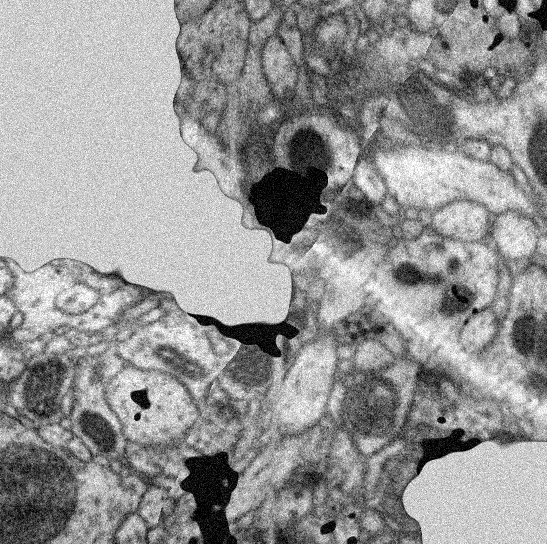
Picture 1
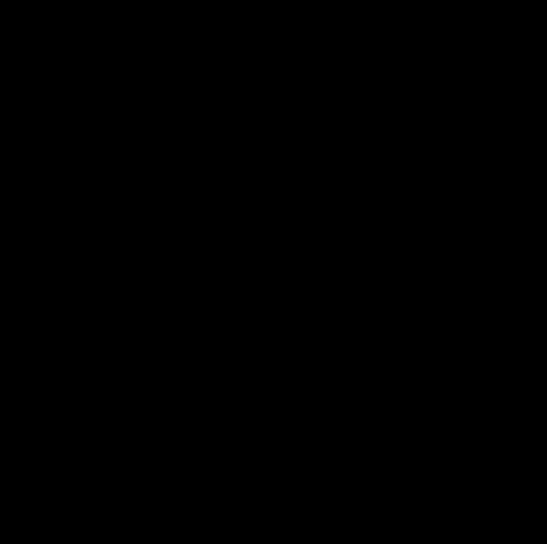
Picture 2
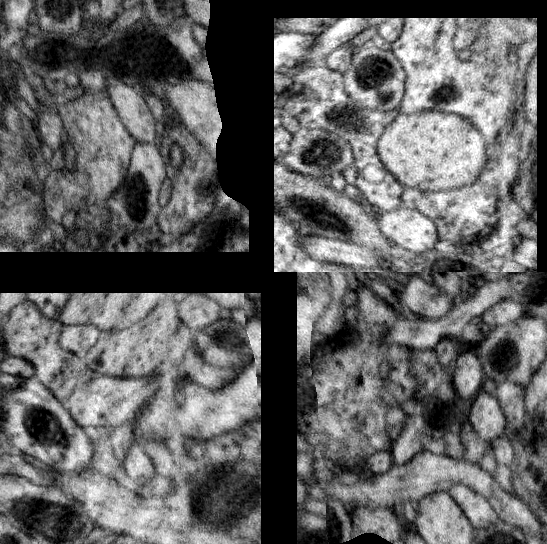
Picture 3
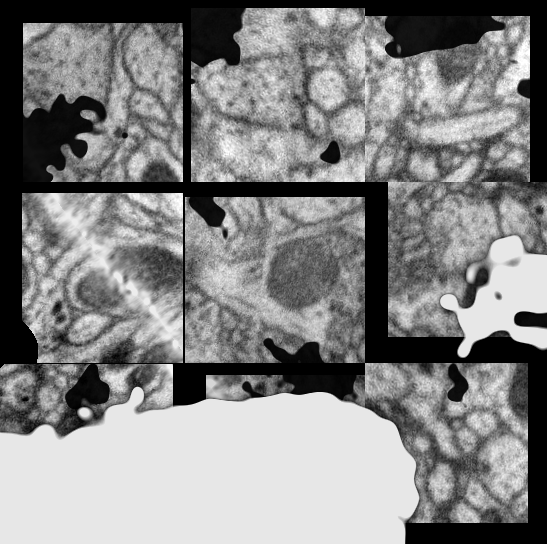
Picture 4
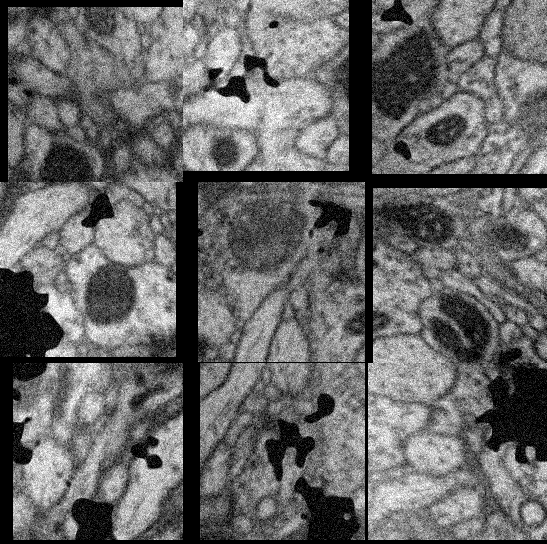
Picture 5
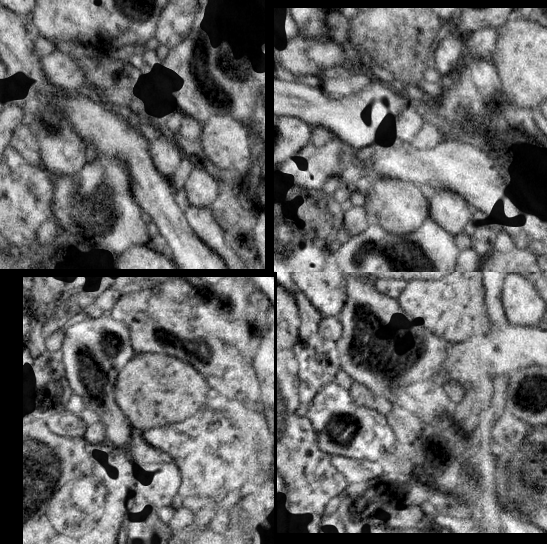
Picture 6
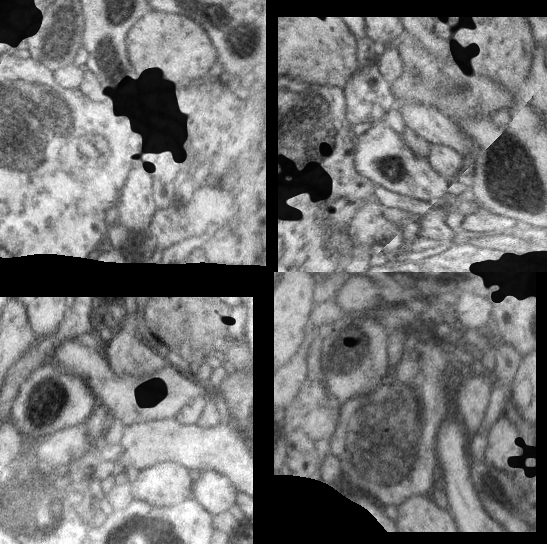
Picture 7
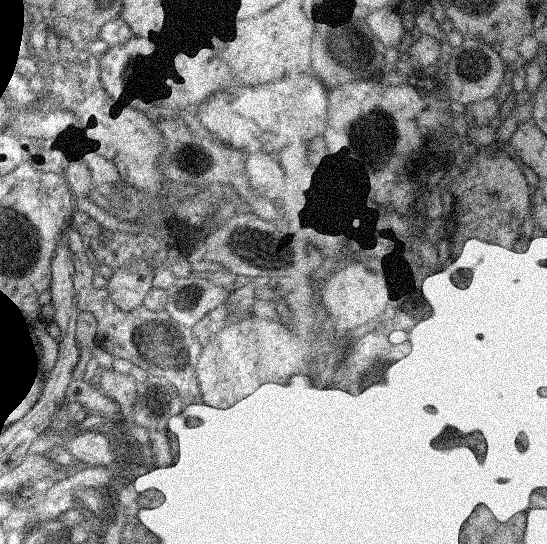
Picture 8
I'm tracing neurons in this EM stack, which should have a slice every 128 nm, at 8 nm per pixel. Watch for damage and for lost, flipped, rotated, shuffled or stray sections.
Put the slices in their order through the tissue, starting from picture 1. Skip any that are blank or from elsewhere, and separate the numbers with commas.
1, 7, 6, 5, 4, 3, 8

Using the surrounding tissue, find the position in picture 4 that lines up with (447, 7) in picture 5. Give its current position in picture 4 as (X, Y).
(160, 56)

